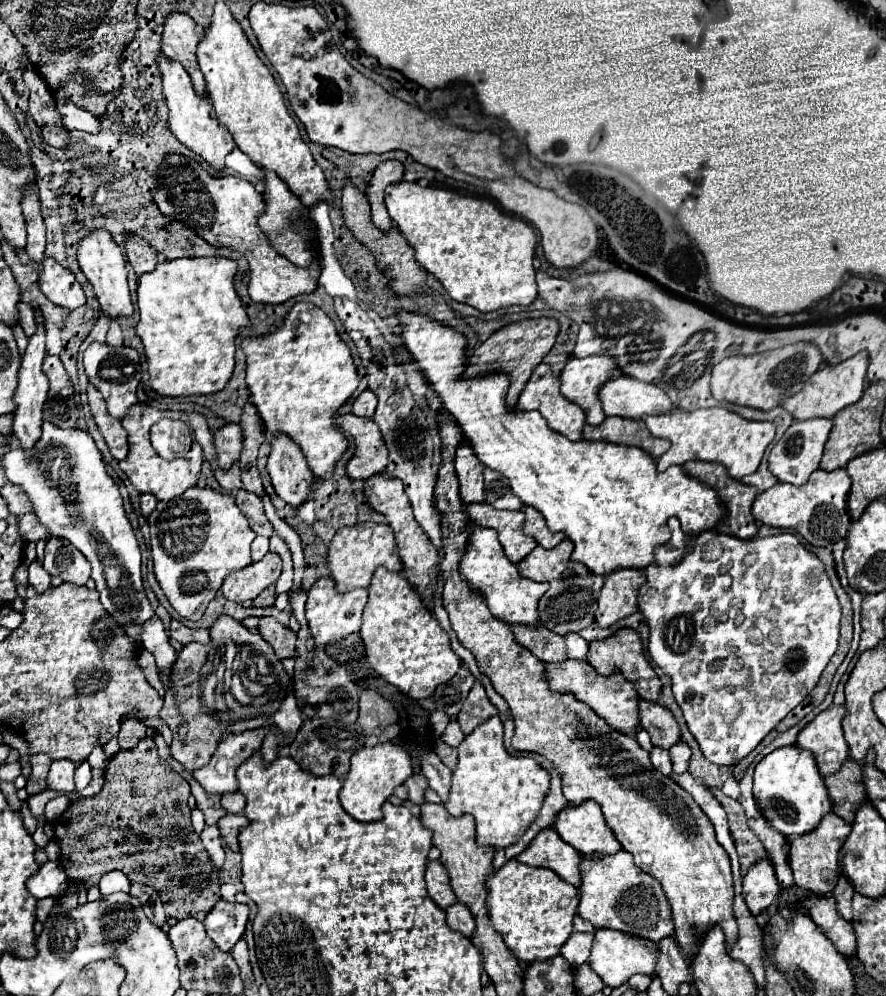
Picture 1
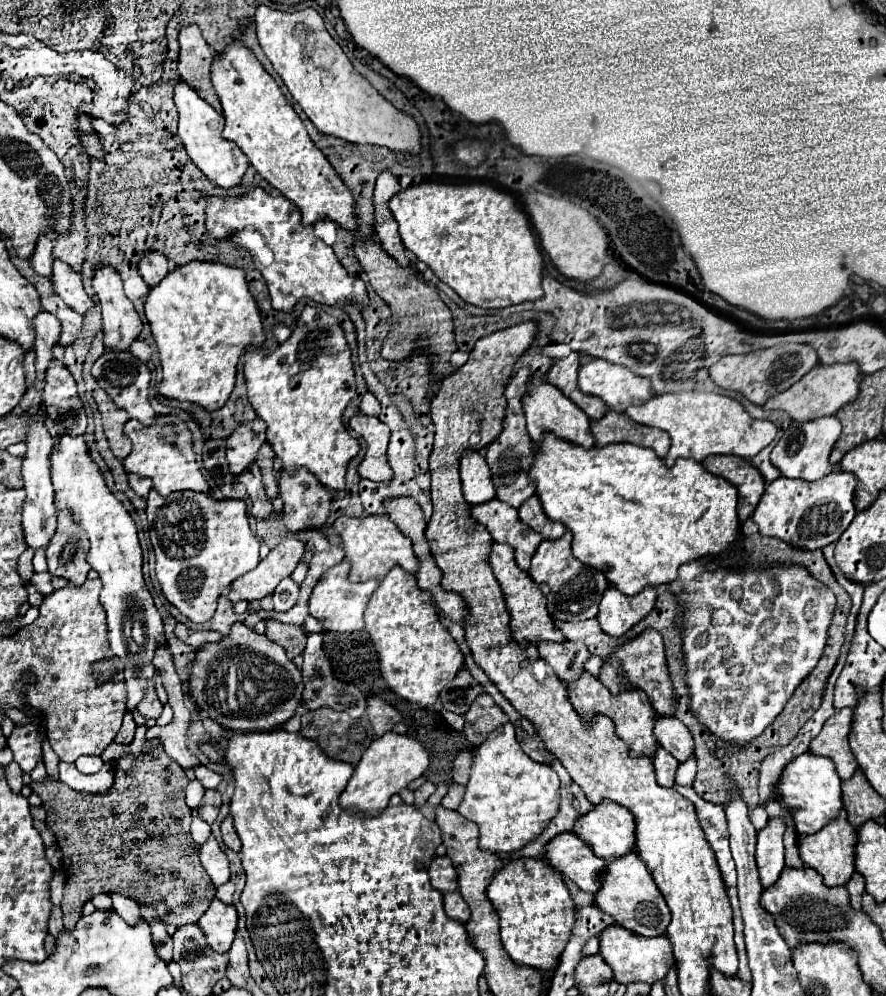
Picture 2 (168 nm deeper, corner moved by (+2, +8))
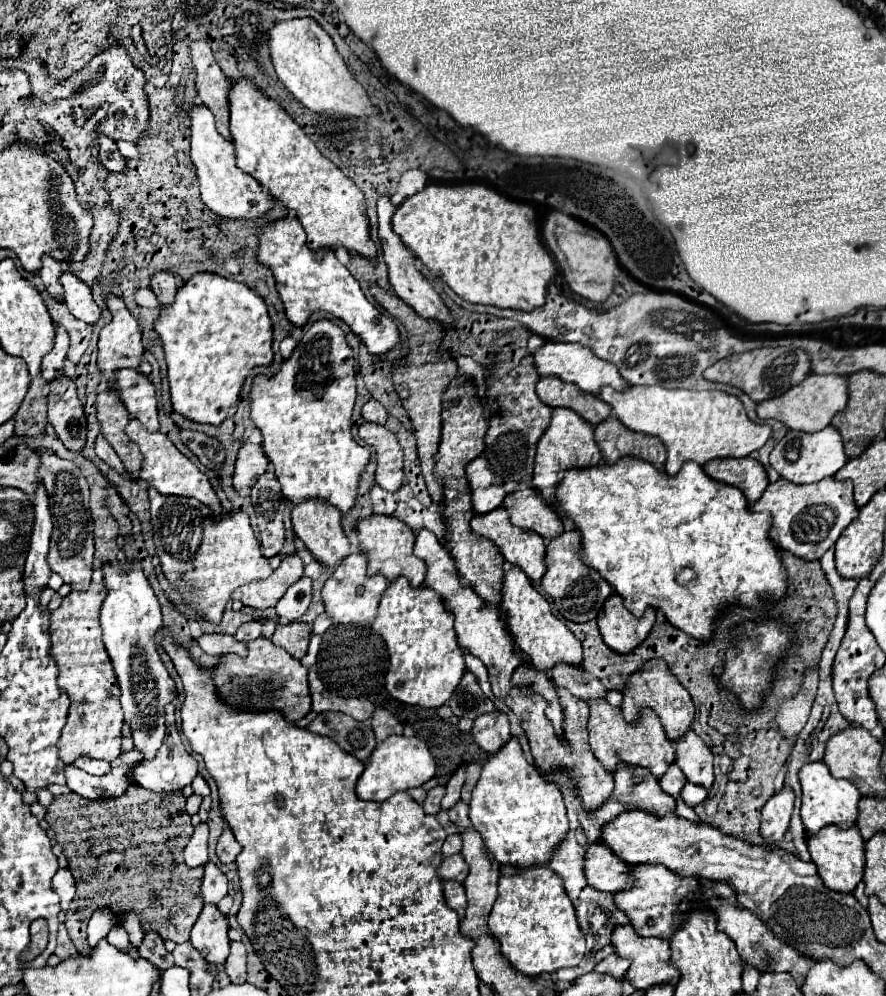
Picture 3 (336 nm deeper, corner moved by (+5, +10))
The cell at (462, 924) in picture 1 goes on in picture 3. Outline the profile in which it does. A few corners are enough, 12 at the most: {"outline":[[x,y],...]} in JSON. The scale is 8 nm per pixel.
{"outline":[[444,881],[446,903],[462,917],[466,911],[464,885]]}

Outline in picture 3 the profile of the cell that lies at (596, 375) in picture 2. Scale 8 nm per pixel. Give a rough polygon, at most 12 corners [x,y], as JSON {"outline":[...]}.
{"outline":[[544,341],[532,355],[554,375],[598,395],[628,387],[616,365],[578,343]]}

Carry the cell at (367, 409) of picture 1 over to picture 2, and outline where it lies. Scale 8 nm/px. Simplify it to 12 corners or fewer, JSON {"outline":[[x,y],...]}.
{"outline":[[371,391],[363,395],[359,409],[365,415],[379,415],[379,401]]}

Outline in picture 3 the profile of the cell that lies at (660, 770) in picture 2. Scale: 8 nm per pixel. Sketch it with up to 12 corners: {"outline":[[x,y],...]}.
{"outline":[[670,765],[660,779],[662,791],[678,799],[684,787],[684,773]]}

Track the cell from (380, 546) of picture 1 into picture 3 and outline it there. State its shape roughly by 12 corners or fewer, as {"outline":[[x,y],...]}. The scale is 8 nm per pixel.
{"outline":[[396,517],[358,521],[368,575],[424,585],[416,533]]}

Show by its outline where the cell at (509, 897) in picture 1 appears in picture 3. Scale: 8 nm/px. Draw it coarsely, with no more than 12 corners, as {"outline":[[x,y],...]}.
{"outline":[[550,867],[500,877],[488,917],[524,975],[578,965],[584,937]]}

